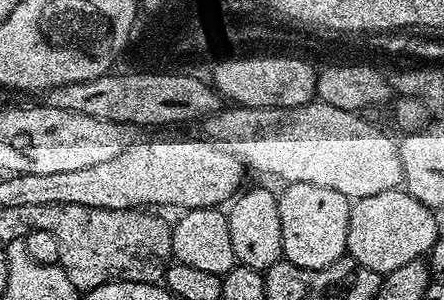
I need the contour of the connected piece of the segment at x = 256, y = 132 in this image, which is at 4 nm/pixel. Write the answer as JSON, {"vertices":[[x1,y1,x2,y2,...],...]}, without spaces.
{"vertices":[[316,99,308,105,286,109,256,109,246,105,225,107,204,118,203,125,208,140,224,145,250,170,258,169,269,177,278,177,281,183,315,183,315,187,327,187,330,191,339,191,339,195,356,199,400,189,405,180,398,142,392,141,382,126,365,122,357,111,343,111]]}

